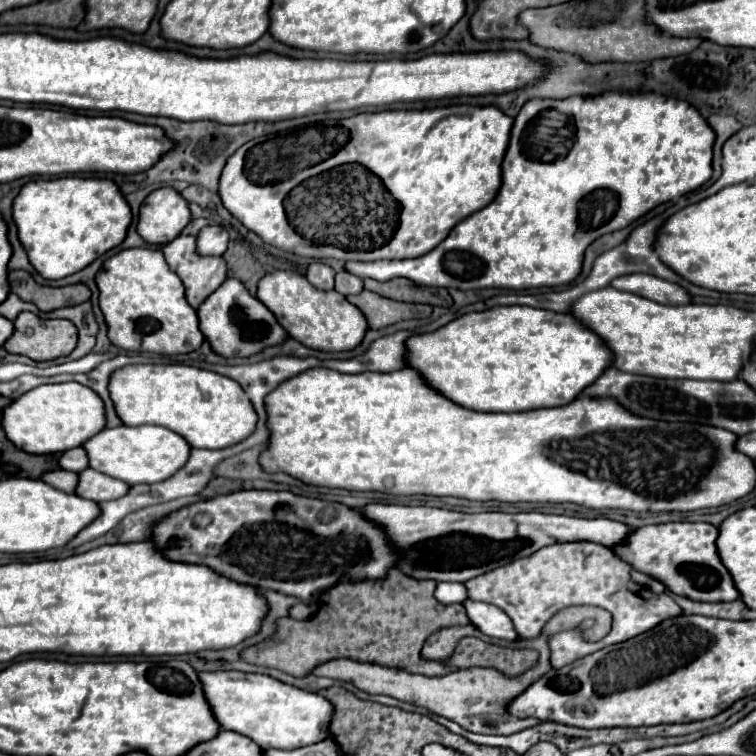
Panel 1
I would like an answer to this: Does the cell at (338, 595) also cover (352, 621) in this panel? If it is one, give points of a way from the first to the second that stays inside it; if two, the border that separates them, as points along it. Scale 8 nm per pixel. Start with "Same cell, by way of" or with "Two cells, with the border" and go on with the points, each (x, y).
Same cell, by way of (339, 610)

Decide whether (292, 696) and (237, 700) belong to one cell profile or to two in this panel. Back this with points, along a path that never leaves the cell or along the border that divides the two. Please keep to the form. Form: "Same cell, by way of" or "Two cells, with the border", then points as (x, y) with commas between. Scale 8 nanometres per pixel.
Same cell, by way of (286, 709)

